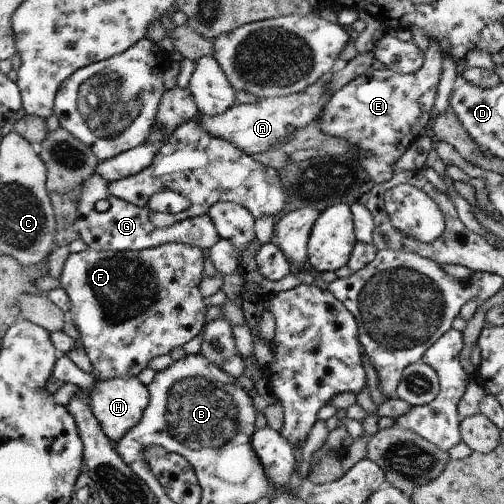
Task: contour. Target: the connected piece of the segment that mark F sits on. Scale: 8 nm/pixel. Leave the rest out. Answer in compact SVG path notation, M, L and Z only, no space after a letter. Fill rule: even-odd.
M177 242L122 252L98 252L89 248L70 253L59 280L70 299L67 317L80 331L79 339L91 360L96 380L137 377L148 368L150 360L170 354L172 348L186 344L203 329L208 304L200 294L199 284L205 277L205 258L201 248Z

